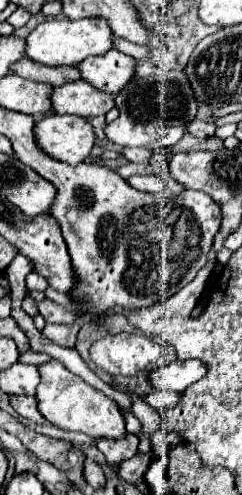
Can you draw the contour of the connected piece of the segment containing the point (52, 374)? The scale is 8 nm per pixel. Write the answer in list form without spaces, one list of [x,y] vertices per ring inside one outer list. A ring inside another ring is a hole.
[[[48,361],[40,365],[40,385],[36,389],[38,409],[40,413],[56,427],[66,431],[80,431],[90,435],[92,439],[108,437],[108,439],[122,439],[126,435],[124,417],[116,405],[116,401],[108,399],[102,391],[88,385],[82,377],[70,373],[62,361]]]

